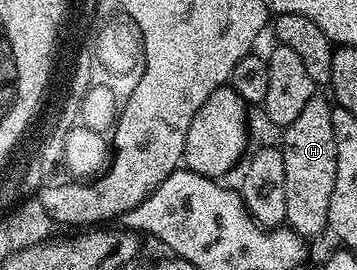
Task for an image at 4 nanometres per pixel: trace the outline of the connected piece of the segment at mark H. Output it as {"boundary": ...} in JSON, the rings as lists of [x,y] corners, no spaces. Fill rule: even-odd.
{"boundary":[[[316,96],[308,100],[300,116],[281,131],[284,180],[288,180],[285,225],[307,240],[313,240],[321,230],[327,229],[328,204],[332,200],[332,188],[336,188],[336,136],[332,128],[334,106],[331,99],[326,98]]]}

